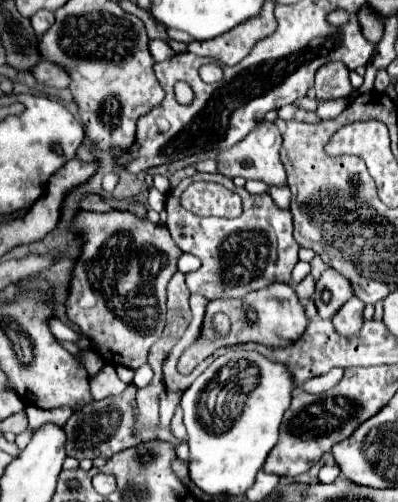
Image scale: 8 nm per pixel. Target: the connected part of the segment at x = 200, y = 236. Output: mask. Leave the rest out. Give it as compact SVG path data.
M185 178L177 188L167 192L165 210L169 214L167 228L181 250L191 252L201 260L197 272L187 274L187 286L191 292L203 294L207 300L215 298L239 298L251 290L259 290L271 282L291 282L291 270L299 262L299 246L293 238L293 220L289 210L281 210L269 194L249 194L239 190L243 200L243 212L237 218L199 218L179 206L181 192L195 182Z

